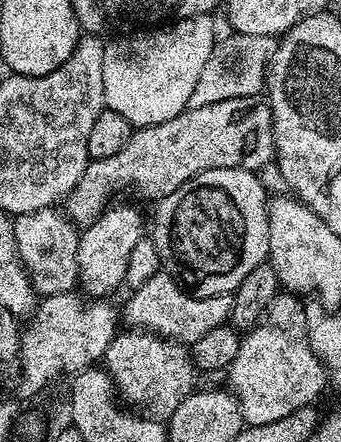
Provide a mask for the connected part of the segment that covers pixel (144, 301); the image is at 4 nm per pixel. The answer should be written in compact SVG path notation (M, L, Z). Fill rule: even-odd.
M160 272L145 280L141 288L131 290L131 299L127 307L122 307L121 314L126 325L131 328L150 330L152 334L160 334L172 342L190 344L201 340L212 328L228 325L233 308L231 294L218 294L212 298L196 298L187 293L170 274Z

